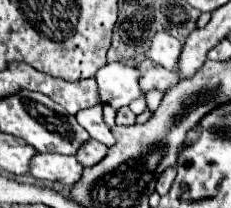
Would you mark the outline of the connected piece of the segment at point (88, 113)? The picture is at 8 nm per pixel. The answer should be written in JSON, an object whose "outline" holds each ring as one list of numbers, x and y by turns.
{"outline":[[96,104,92,108,84,108,76,114,76,120,78,124,98,142,106,144,106,146,112,146,114,144,114,136,110,132,110,128,104,124,102,120,102,104]]}

